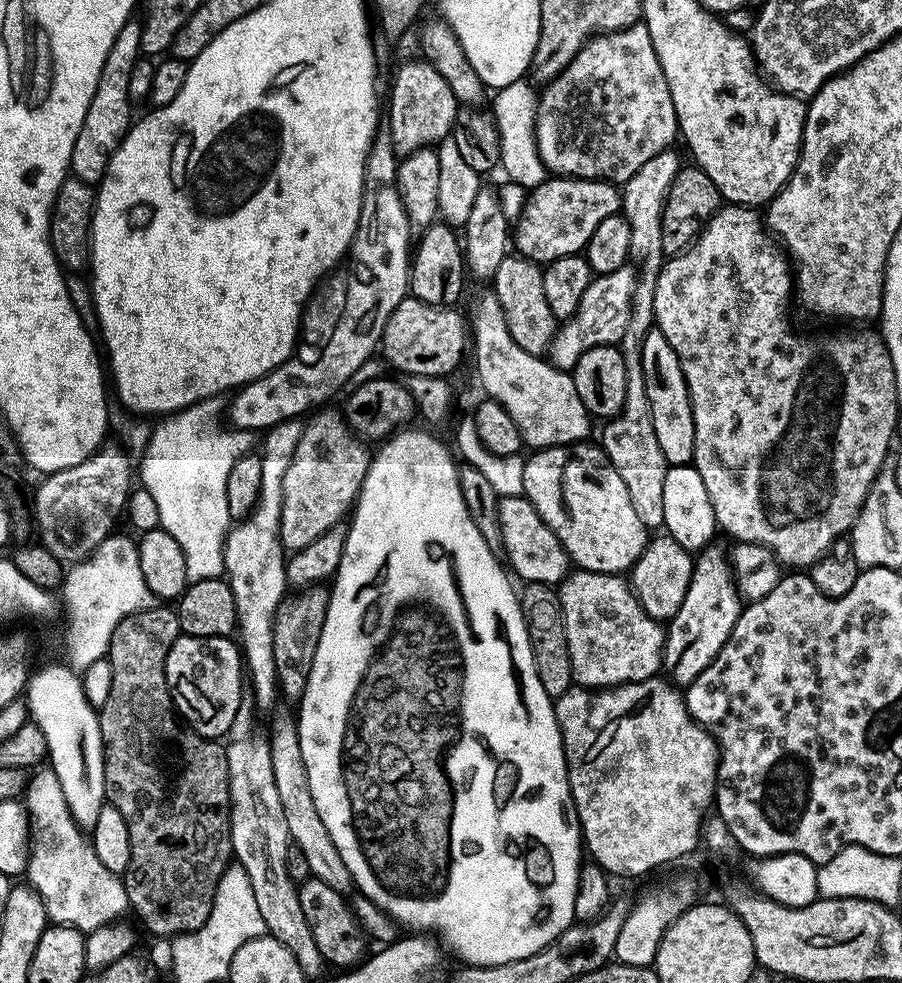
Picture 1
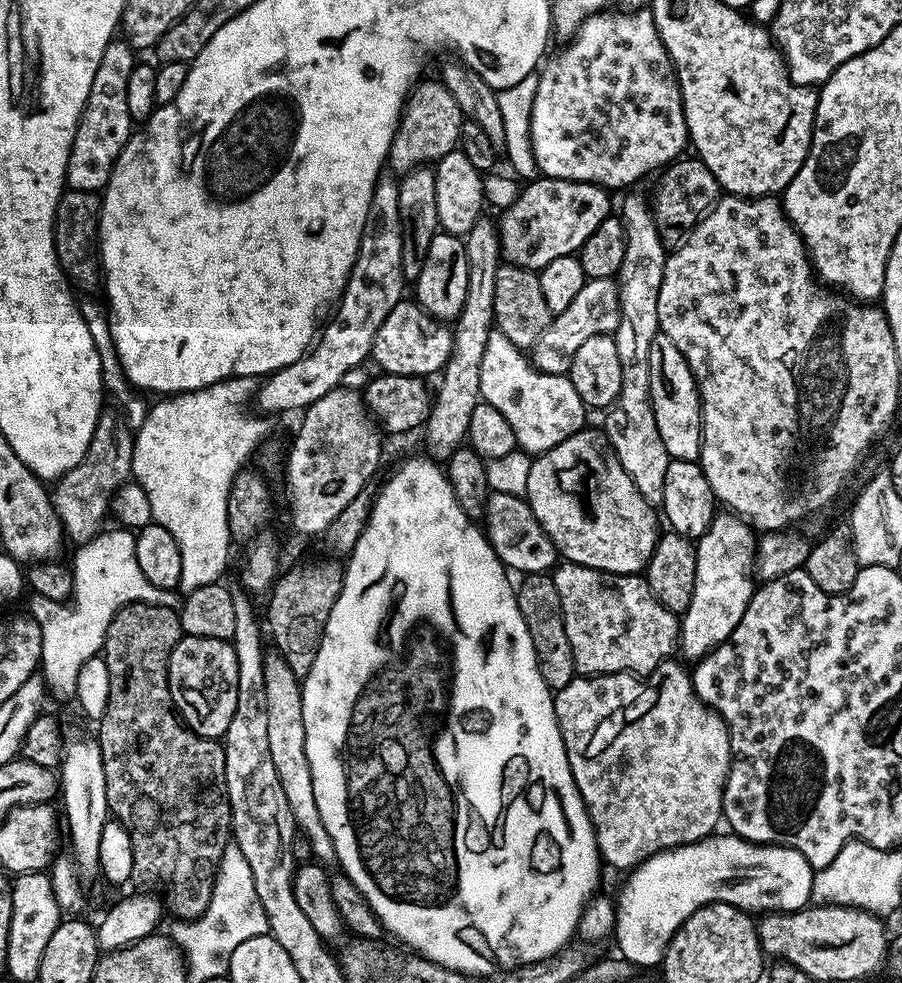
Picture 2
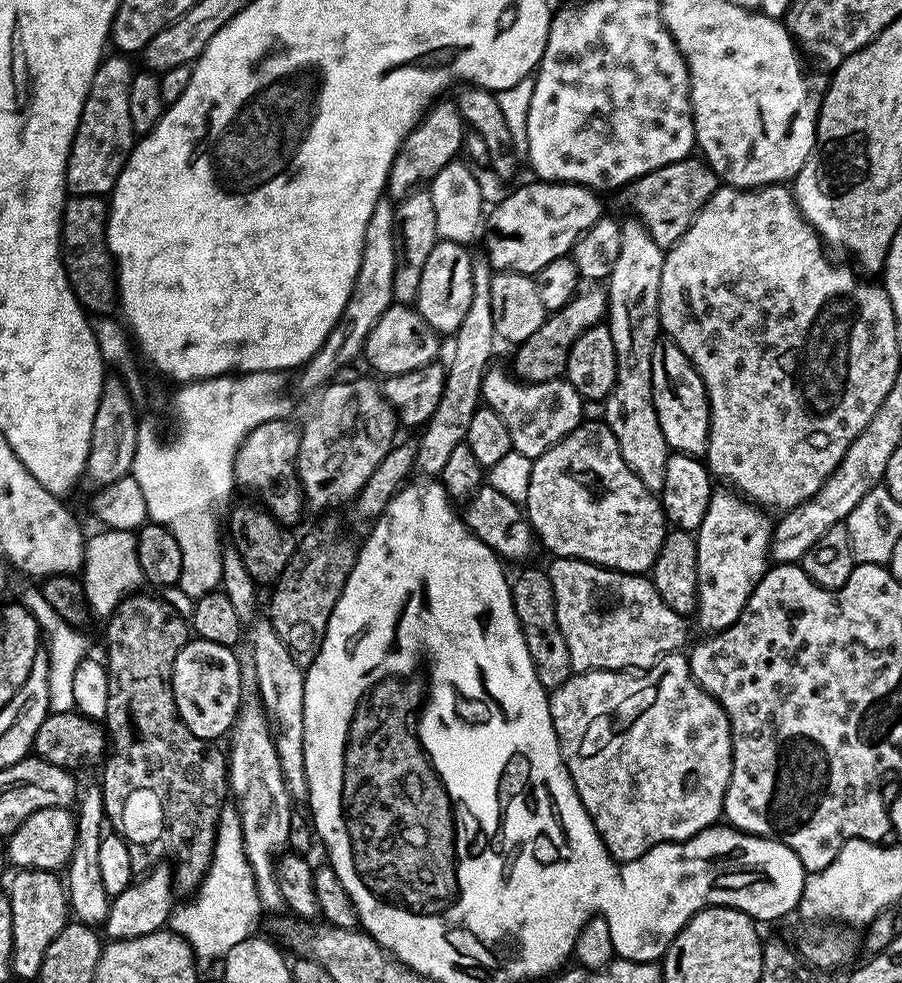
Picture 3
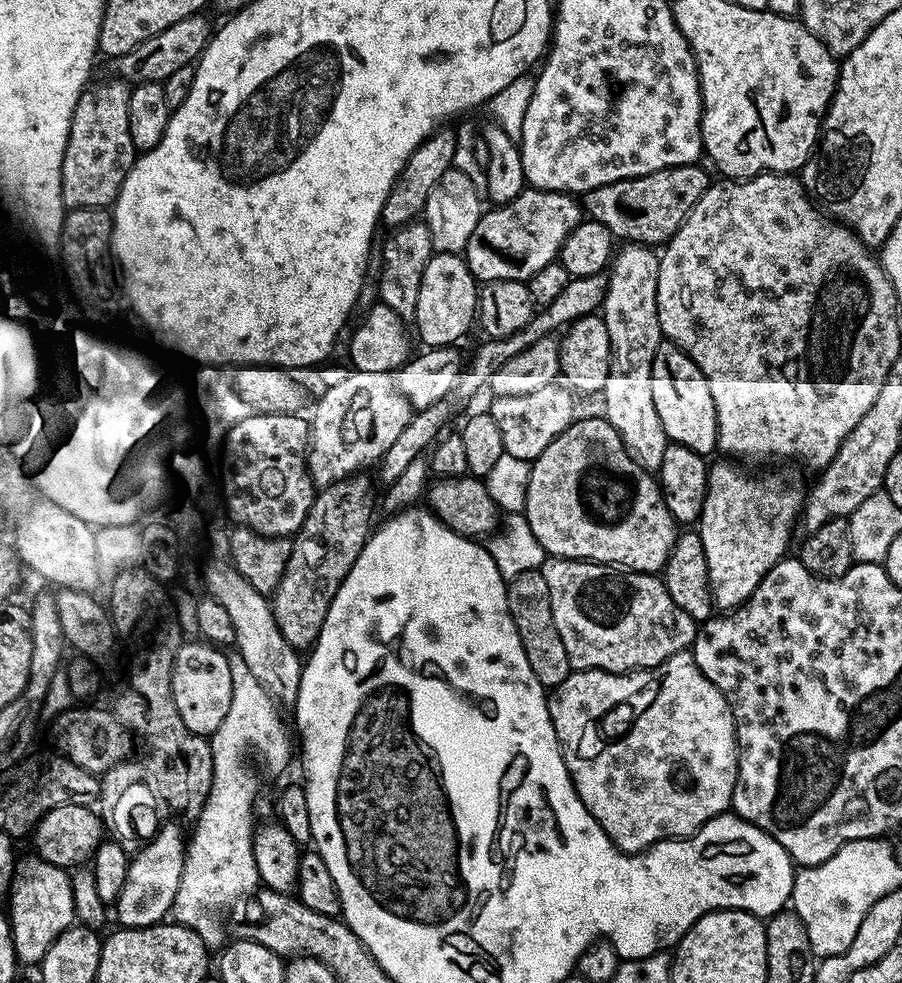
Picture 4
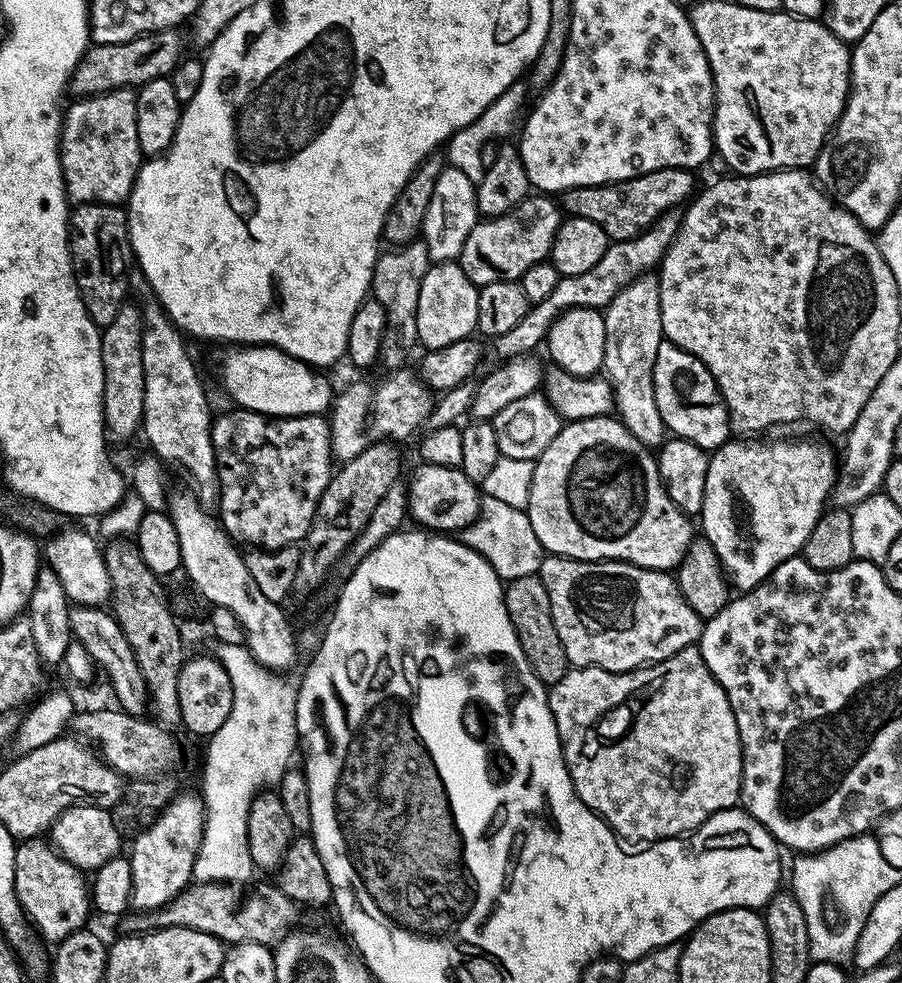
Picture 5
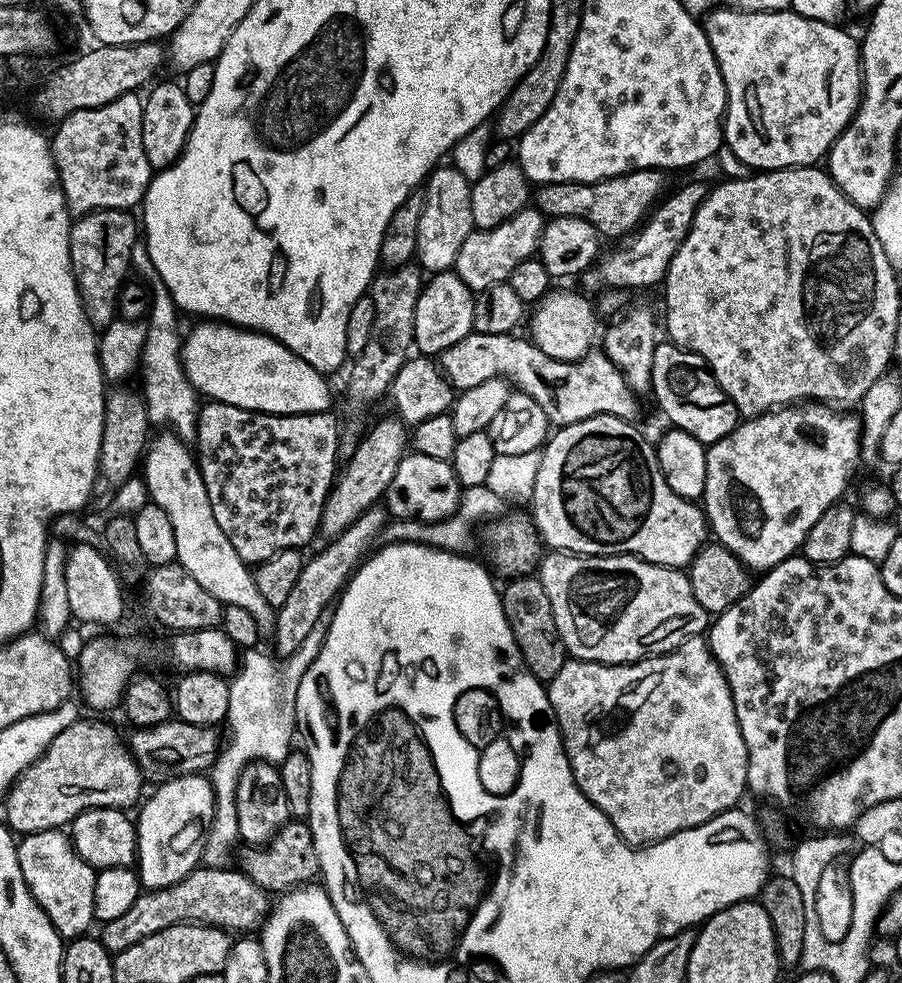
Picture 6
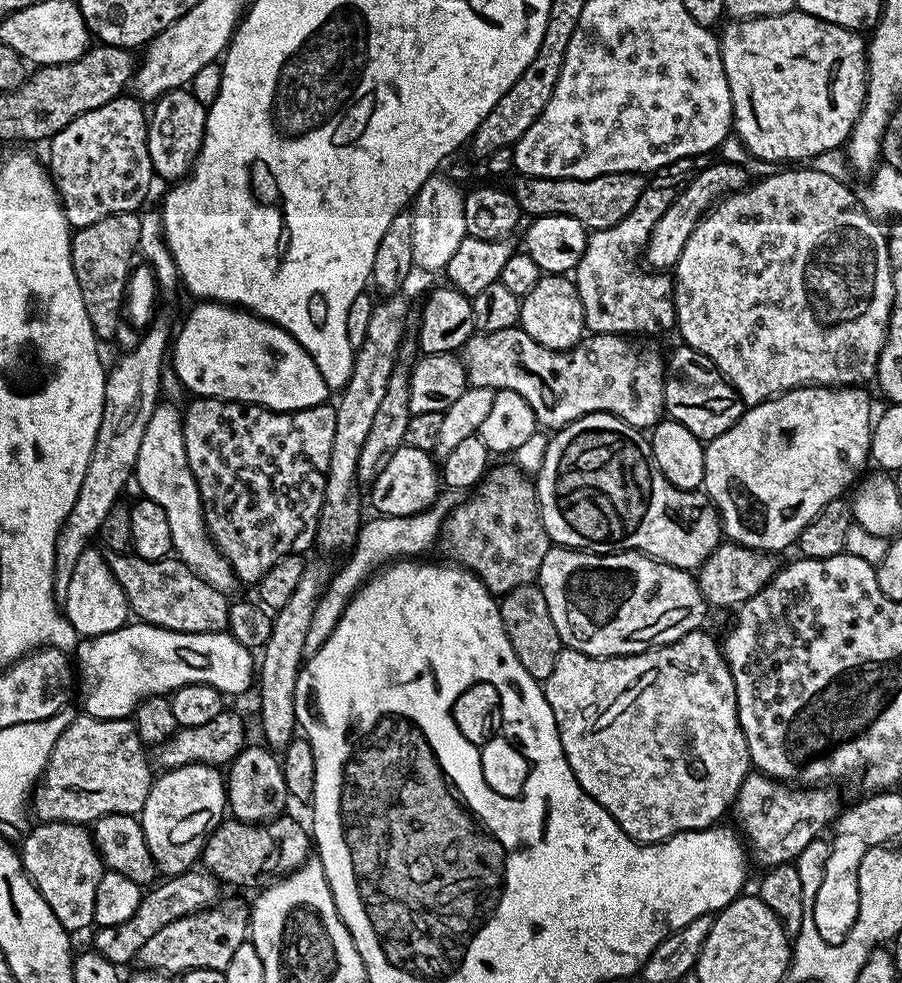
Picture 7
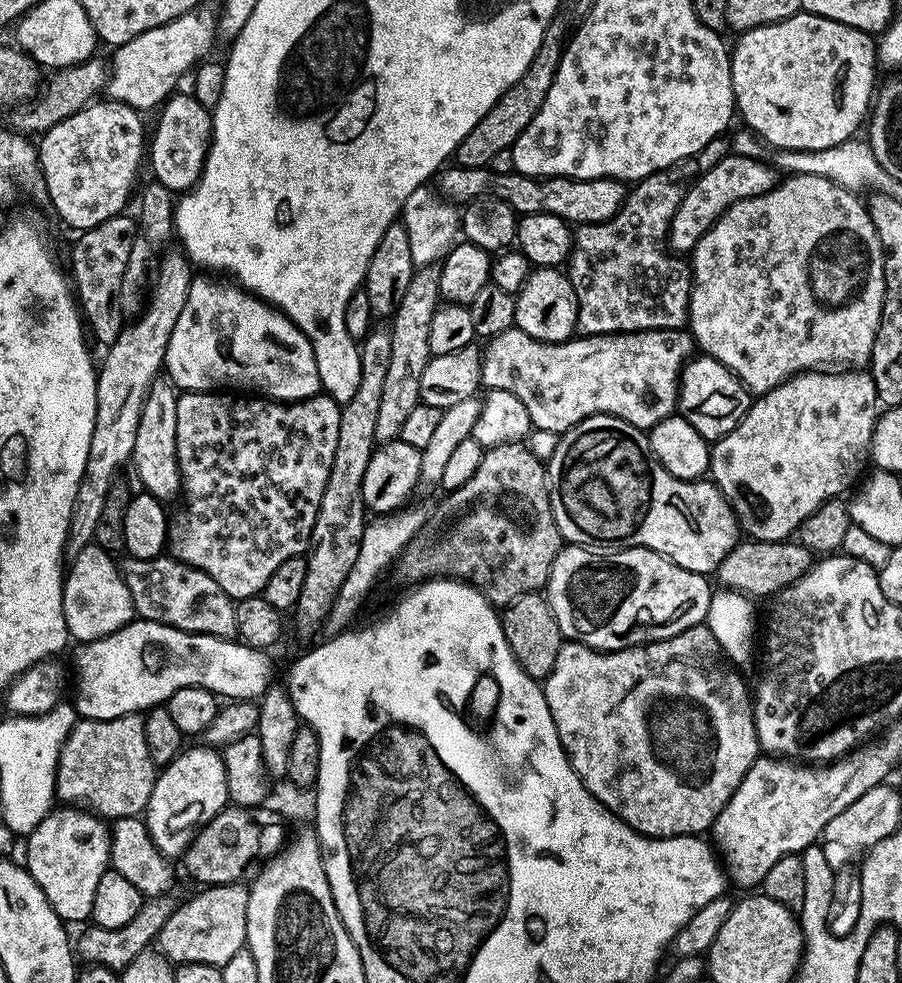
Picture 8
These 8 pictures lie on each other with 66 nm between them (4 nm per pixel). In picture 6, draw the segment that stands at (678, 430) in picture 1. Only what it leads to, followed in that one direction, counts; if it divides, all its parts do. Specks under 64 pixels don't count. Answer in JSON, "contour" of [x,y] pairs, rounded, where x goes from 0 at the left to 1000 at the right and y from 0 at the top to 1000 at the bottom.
{"contour":[[[744,348],[728,349],[721,399],[727,402],[727,411],[736,418],[744,434],[755,435],[782,454],[796,450],[817,435],[818,420],[814,409],[789,384],[789,377],[772,358],[762,358]]]}

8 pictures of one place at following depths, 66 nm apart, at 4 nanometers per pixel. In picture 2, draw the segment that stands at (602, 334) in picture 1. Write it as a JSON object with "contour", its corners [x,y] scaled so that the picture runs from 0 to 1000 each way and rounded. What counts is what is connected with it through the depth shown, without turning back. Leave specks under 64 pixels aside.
{"contour":[[[670,287],[649,288],[646,300],[656,304],[656,310],[652,317],[645,318],[645,301],[641,301],[632,307],[627,315],[618,318],[609,325],[606,332],[596,338],[591,348],[585,352],[585,365],[591,374],[603,379],[614,379],[616,381],[629,381],[634,362],[642,352],[650,348],[650,345],[666,340],[682,339],[687,327],[687,306],[682,292]]]}

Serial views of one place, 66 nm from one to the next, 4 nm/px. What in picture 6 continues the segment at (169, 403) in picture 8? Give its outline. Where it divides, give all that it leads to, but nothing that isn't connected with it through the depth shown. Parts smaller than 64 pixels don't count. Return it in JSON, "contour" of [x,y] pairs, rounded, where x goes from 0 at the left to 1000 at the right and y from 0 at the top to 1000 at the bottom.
{"contour":[[[190,437],[171,443],[157,464],[157,487],[167,512],[184,519],[188,535],[193,537],[193,551],[197,554],[195,570],[214,586],[215,591],[232,601],[247,615],[268,616],[284,633],[285,640],[300,640],[304,635],[304,620],[286,604],[280,579],[255,555],[255,547],[246,543],[246,535],[237,528],[233,515],[233,503],[228,503],[228,490],[222,481],[221,471],[214,457]]]}

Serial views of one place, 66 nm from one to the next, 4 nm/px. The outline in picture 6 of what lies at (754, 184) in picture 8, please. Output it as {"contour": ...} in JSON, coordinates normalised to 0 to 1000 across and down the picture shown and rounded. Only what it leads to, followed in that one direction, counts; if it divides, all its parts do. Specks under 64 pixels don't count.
{"contour":[[[758,187],[751,195],[742,194],[708,229],[704,239],[688,247],[693,247],[688,252],[681,253],[675,260],[666,259],[655,273],[643,278],[642,292],[649,298],[665,299],[671,295],[697,295],[696,293],[718,293],[722,289],[731,290],[741,277],[747,258],[752,258],[752,250],[756,250],[765,234],[774,210],[783,202],[786,194],[786,188],[780,187]]]}

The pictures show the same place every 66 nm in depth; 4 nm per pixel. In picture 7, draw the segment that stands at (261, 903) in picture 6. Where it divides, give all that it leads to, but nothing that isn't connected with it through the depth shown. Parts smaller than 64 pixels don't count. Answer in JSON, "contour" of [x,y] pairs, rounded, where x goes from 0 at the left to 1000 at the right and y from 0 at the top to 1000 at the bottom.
{"contour":[[[210,885],[178,894],[156,910],[153,926],[149,926],[147,932],[140,934],[140,938],[131,938],[131,942],[108,943],[101,963],[123,981],[139,983],[137,981],[154,974],[157,962],[162,962],[163,956],[171,954],[171,950],[180,946],[180,942],[188,942],[188,938],[197,938],[197,934],[214,932],[217,928],[226,928],[236,923],[243,917],[239,915],[243,914],[244,906],[244,896],[225,885]]]}

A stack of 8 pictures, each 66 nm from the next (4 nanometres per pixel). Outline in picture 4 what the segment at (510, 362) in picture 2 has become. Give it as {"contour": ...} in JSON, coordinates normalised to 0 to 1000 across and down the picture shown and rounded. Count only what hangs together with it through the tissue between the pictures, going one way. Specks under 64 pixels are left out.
{"contour":[[[611,393],[605,396],[579,401],[578,403],[550,403],[543,418],[552,437],[557,440],[557,454],[560,461],[572,467],[589,470],[598,466],[601,458],[619,446],[636,430],[634,423],[635,400],[629,394]]]}

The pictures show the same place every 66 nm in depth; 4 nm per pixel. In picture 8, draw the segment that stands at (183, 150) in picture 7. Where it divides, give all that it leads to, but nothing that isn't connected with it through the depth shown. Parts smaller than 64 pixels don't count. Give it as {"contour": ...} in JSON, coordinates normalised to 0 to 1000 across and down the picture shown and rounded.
{"contour":[[[192,96],[177,107],[173,131],[167,131],[166,145],[162,151],[162,167],[169,170],[172,186],[192,197],[203,197],[214,191],[226,175],[231,149],[235,144],[235,116],[212,96]]]}

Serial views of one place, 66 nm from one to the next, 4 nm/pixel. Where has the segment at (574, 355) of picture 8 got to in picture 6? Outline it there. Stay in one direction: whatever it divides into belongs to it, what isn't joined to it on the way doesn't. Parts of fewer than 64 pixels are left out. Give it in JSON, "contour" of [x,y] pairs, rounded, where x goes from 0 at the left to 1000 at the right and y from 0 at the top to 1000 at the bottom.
{"contour":[[[524,336],[512,348],[503,348],[503,352],[489,358],[486,371],[506,397],[543,389],[549,383],[567,389],[605,417],[605,425],[612,433],[645,429],[660,423],[684,423],[697,429],[706,426],[706,400],[667,356],[657,356],[644,366],[620,366],[601,360],[595,350],[582,343],[580,346],[576,340],[534,340]]]}

